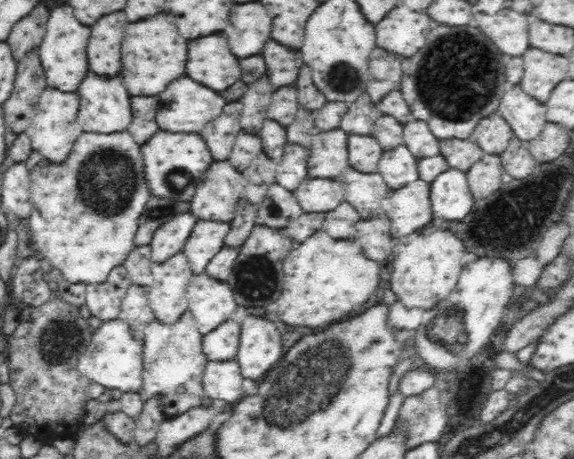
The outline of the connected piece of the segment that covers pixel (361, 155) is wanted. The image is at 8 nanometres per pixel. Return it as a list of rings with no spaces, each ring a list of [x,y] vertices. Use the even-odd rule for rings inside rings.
[[[349,134],[347,150],[350,167],[367,174],[378,172],[379,161],[384,151],[374,136]]]

